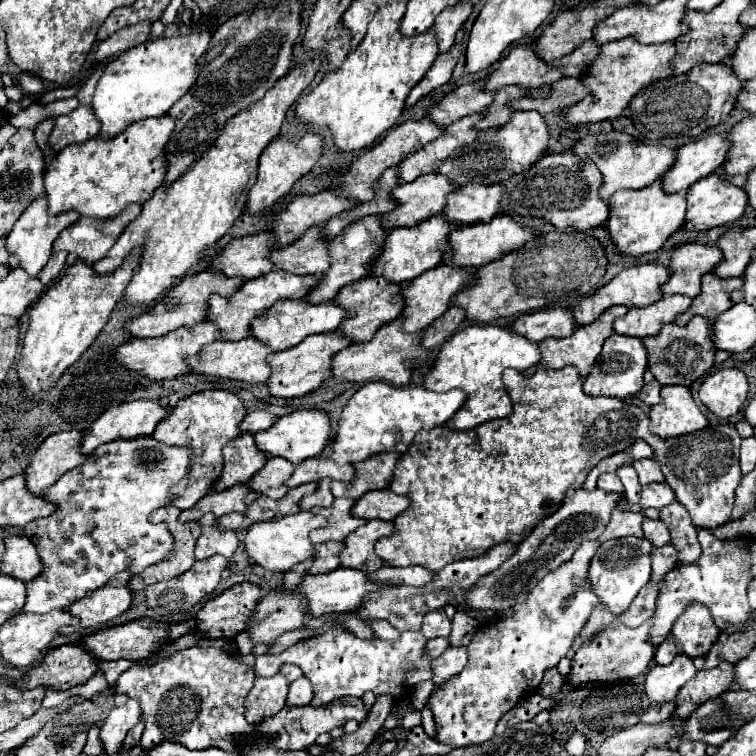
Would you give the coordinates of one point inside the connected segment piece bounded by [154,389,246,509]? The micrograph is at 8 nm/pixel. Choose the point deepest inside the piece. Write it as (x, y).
(209, 420)

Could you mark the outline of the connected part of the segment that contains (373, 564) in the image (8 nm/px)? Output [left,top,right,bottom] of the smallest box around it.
[340,521,394,571]

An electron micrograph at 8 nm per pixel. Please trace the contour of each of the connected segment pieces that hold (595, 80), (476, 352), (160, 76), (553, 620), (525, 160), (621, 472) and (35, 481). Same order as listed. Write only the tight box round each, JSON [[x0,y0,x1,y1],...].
[[564,37,674,123],[424,325,540,429],[92,33,224,141],[428,541,600,749],[438,111,550,187],[616,465,640,503],[26,431,88,493]]

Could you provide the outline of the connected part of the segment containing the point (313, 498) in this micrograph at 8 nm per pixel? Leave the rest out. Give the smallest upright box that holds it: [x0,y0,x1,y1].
[300,481,334,511]

